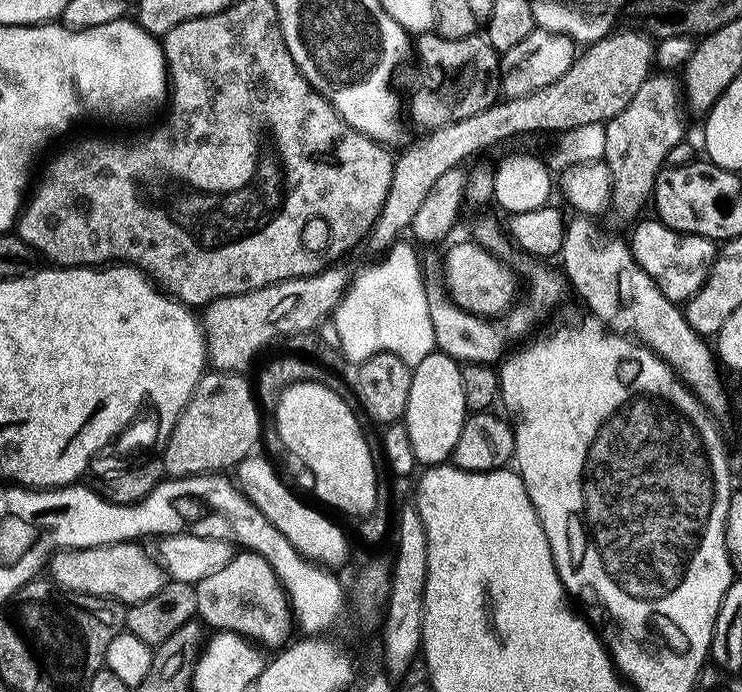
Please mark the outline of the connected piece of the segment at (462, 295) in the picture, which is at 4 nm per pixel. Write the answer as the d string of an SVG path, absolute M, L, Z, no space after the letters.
M475 242L454 245L448 257L442 260L442 275L451 303L470 315L503 317L513 307L512 299L516 296L516 276L504 263L501 257L492 255Z

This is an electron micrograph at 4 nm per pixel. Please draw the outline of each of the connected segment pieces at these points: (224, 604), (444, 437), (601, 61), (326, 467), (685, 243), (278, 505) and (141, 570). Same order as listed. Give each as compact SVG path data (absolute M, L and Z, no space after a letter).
M254 551L236 554L224 570L196 585L196 593L199 619L209 629L233 632L264 650L283 649L293 639L294 621L288 595L270 562Z
M433 352L412 372L406 427L417 461L424 466L449 463L469 415L462 364L442 352Z
M617 31L585 47L577 55L574 66L570 66L570 70L566 70L566 74L562 74L554 86L546 86L526 98L505 99L504 104L493 103L491 108L476 116L429 131L425 135L428 137L418 141L409 152L398 156L390 198L386 200L370 237L373 250L380 254L397 243L403 237L400 235L411 229L422 202L426 201L435 183L448 171L461 167L467 156L476 156L503 140L512 140L527 132L567 134L591 123L607 125L618 118L618 114L622 114L622 110L634 102L638 90L642 90L649 76L653 75L658 45L647 32L627 31Z
M313 383L304 384L294 384L286 388L282 393L280 393L279 400L277 402L276 409L274 411L274 417L276 417L276 432L280 435L280 440L285 444L287 451L296 455L306 465L309 466L310 472L314 474L314 478L317 479L317 486L314 493L315 499L318 498L324 504L329 504L332 508L337 508L340 512L345 512L348 516L360 516L365 512L365 514L371 514L374 512L375 508L378 506L378 490L379 484L382 481L382 476L376 473L376 460L378 464L378 456L372 453L372 448L368 445L368 436L364 433L364 428L360 425L361 417L358 415L356 417L357 409L353 407L349 401L344 400L338 394L336 394L332 389L327 389L326 386Z
M659 219L644 220L630 235L632 254L638 266L650 276L670 298L670 302L681 306L687 305L706 286L706 282L712 273L712 267L716 265L718 255L717 241L707 240L701 236L691 236L676 232L660 223Z
M249 456L236 470L236 482L241 492L306 560L328 570L342 567L350 558L350 542L345 532L320 511L302 502L302 498L280 476L278 478L273 466L259 456Z
M129 542L57 552L50 561L51 583L57 589L65 588L62 590L68 594L117 600L127 606L146 602L146 598L154 598L154 594L162 591L166 583L166 573L155 559L152 561L139 547L139 543Z

